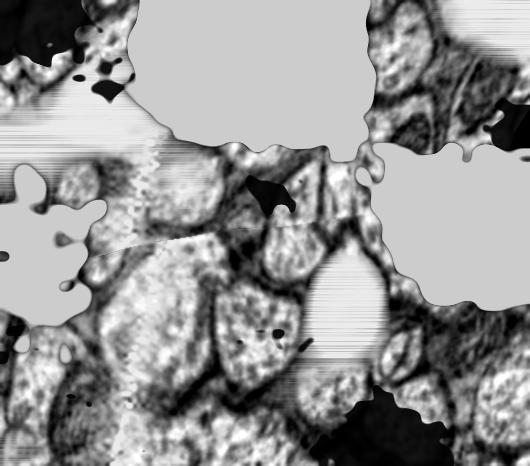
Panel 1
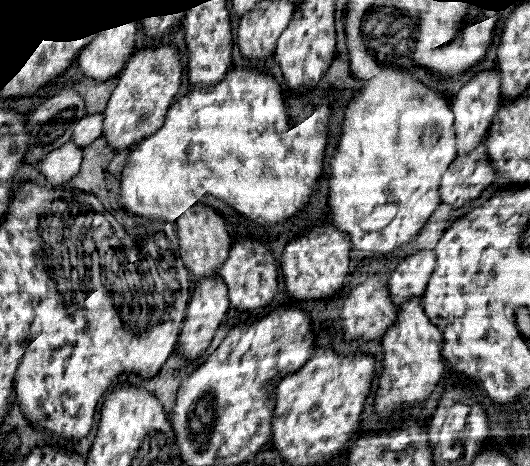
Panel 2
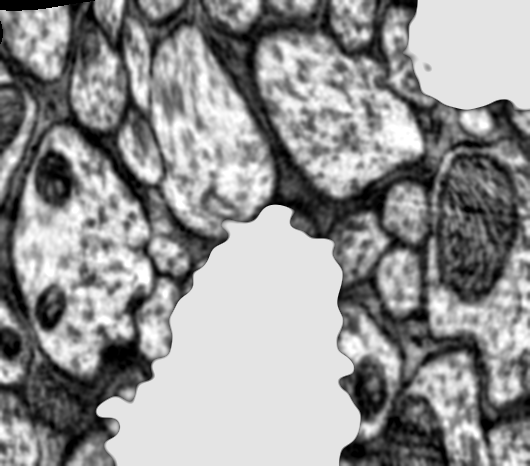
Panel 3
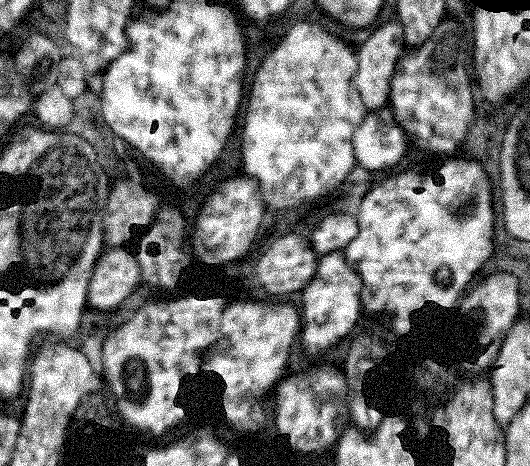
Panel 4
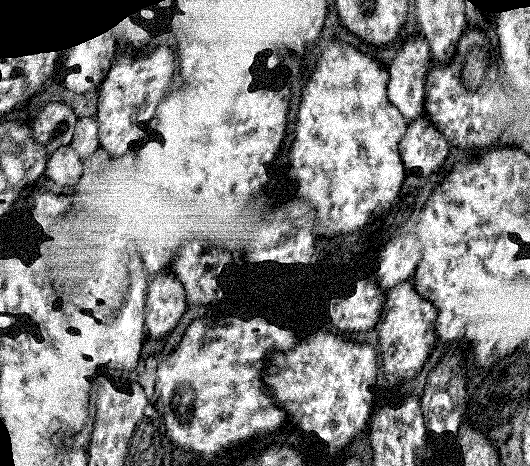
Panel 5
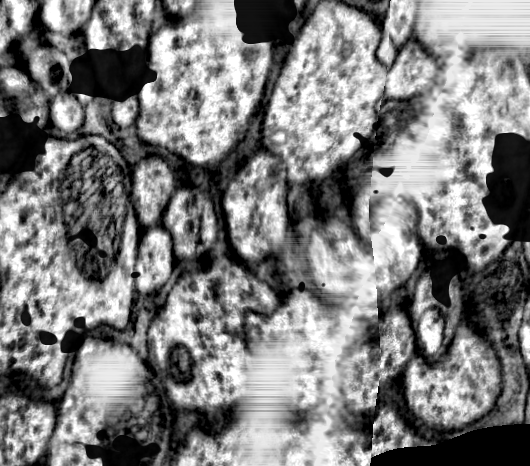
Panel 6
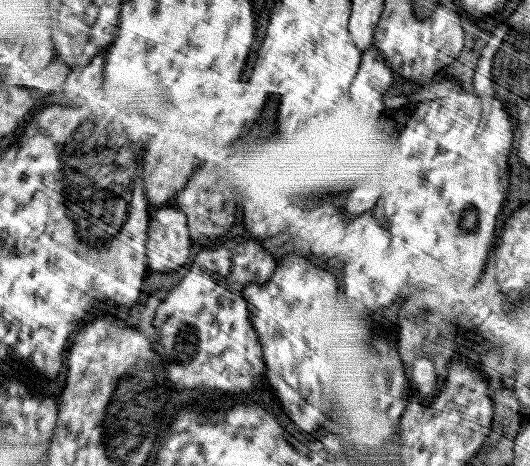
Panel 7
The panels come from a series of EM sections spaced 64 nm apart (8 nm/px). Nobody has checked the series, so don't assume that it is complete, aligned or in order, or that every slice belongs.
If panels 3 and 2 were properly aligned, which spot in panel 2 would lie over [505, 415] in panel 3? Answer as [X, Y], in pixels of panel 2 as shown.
[70, 442]

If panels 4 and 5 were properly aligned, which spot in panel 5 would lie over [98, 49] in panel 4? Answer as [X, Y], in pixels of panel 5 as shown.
[129, 134]

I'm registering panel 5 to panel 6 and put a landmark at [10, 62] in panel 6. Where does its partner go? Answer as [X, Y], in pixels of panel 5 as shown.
[19, 111]

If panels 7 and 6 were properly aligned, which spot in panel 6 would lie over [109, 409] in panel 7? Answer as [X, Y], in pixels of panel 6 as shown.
[111, 414]

